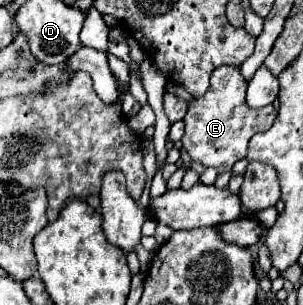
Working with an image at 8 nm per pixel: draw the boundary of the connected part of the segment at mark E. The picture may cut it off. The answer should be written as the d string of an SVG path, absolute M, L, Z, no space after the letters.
M220 66L212 72L210 88L204 96L190 102L186 112L184 124L186 132L182 138L184 150L190 154L192 160L200 162L202 166L212 166L218 174L232 170L232 166L246 156L248 142L254 134L264 132L272 126L276 118L274 106L264 106L258 110L248 108L246 104L246 80L240 74L238 66Z

